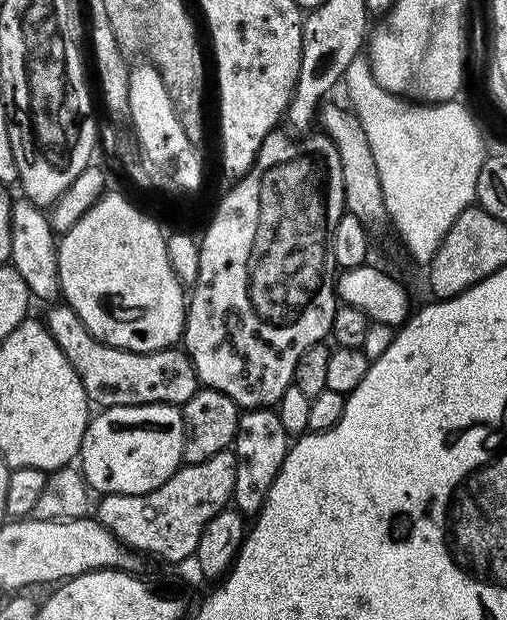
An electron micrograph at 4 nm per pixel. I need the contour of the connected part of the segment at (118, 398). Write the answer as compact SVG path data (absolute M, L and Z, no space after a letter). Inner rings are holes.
M54 303L47 309L50 310L44 316L44 324L80 375L86 395L95 406L181 407L198 392L200 382L194 374L194 365L181 348L157 349L151 353L117 349L97 341L84 327L71 305Z

